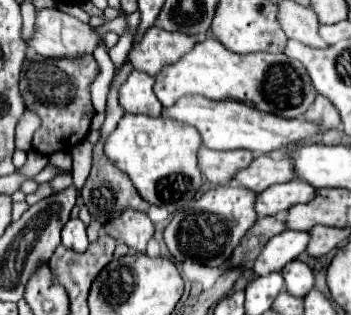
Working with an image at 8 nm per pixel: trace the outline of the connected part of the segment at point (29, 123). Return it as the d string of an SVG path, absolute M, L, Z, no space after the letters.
M28 109L26 113L22 115L22 119L18 121L18 127L16 127L16 149L22 149L22 151L30 151L32 149L32 135L34 131L40 127L40 119L34 117Z

